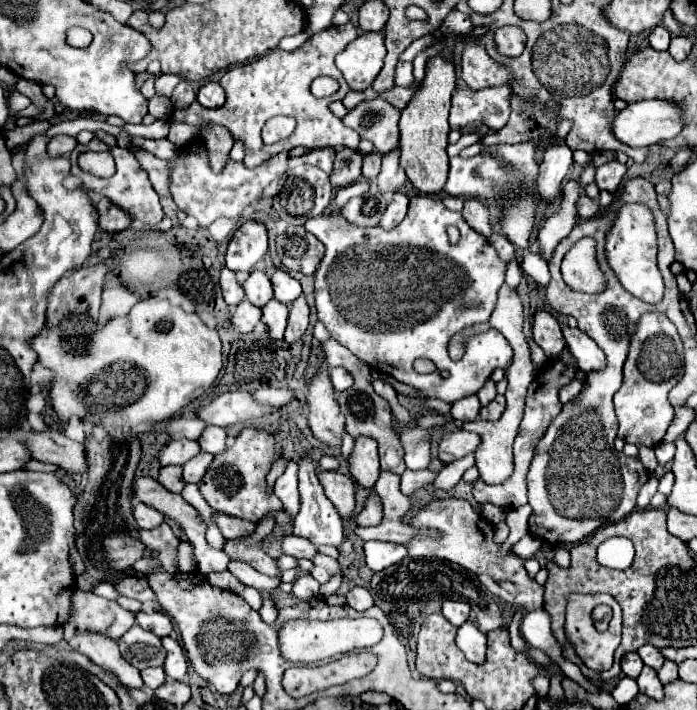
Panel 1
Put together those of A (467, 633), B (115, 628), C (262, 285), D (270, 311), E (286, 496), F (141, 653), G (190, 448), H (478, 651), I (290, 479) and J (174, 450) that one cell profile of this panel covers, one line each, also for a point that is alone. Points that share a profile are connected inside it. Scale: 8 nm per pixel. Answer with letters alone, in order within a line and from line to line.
A H
B
C
D
E I
F
G J

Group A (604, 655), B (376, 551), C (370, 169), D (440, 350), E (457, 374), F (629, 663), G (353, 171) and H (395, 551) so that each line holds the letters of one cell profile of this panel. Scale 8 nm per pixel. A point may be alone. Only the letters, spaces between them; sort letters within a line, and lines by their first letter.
A
B H
C
D E
F
G

